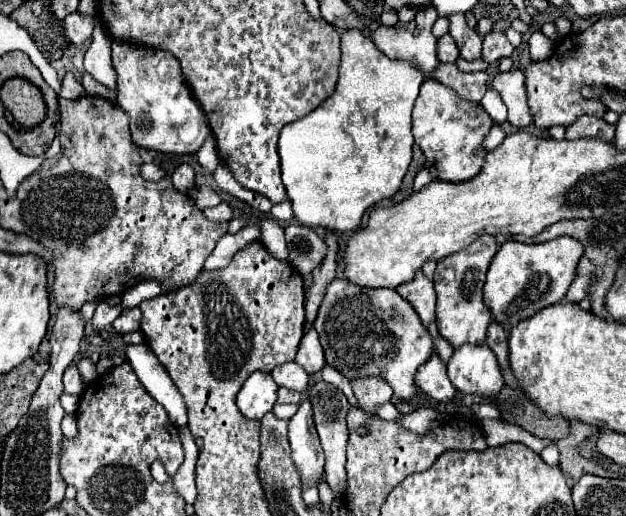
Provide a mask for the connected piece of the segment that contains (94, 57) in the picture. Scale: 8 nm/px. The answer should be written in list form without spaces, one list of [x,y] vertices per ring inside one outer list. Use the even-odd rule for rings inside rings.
[[[95,17],[95,31],[85,53],[85,71],[91,73],[105,87],[117,89],[115,69],[111,63],[111,43],[111,37],[107,37],[107,33],[103,33],[103,25],[99,25],[99,17]]]

